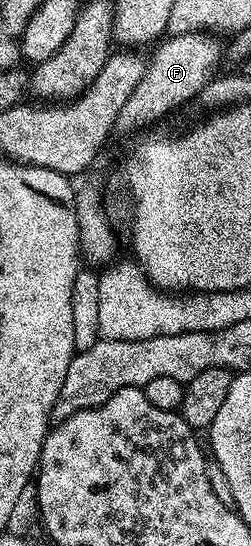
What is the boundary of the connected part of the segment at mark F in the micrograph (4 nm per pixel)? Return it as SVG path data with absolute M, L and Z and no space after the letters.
M203 31L162 38L152 48L153 56L148 56L143 77L139 85L135 85L135 93L131 93L131 97L127 97L127 105L119 109L116 126L120 130L122 128L125 131L133 131L136 127L167 114L188 99L196 100L203 85L214 78L218 70L217 62L223 59L223 43L217 39L220 38L216 34Z

